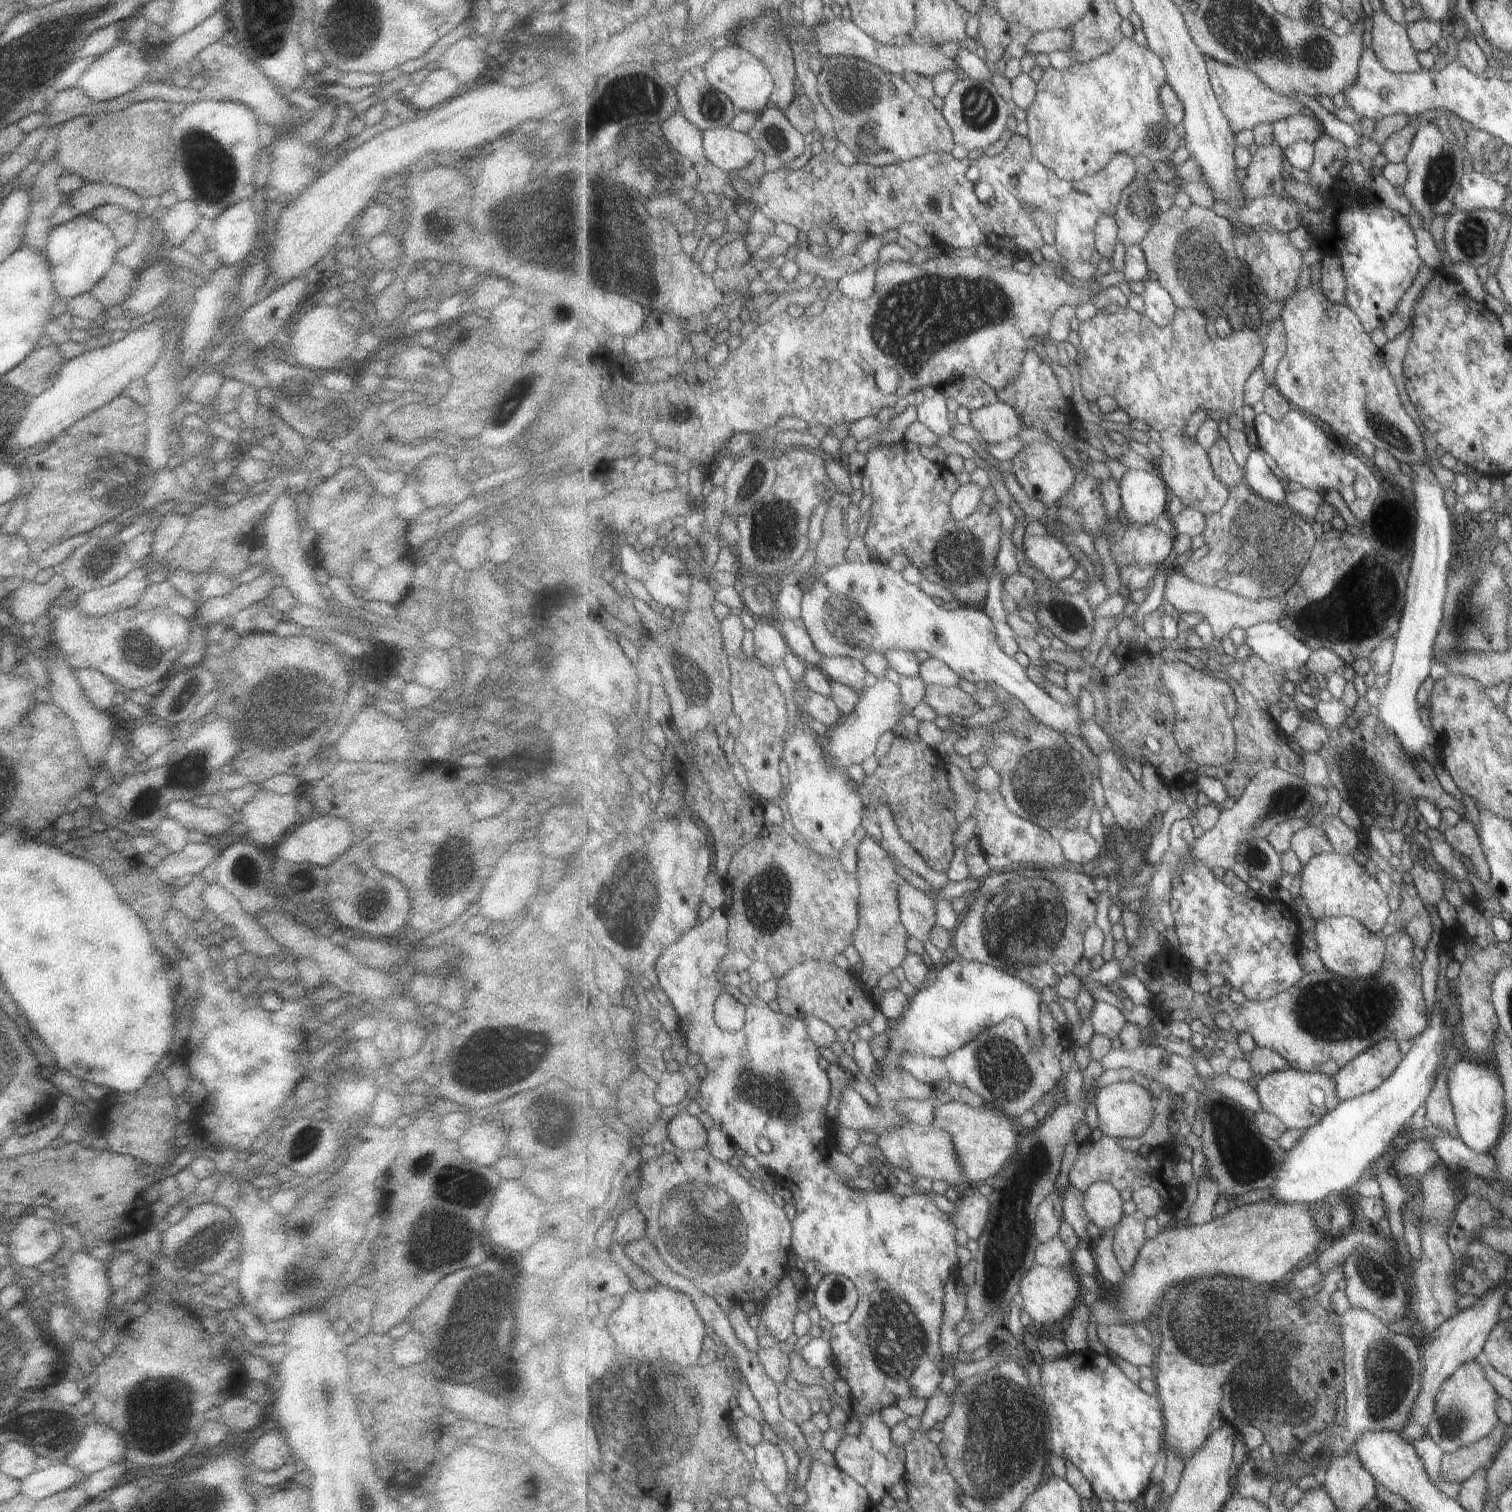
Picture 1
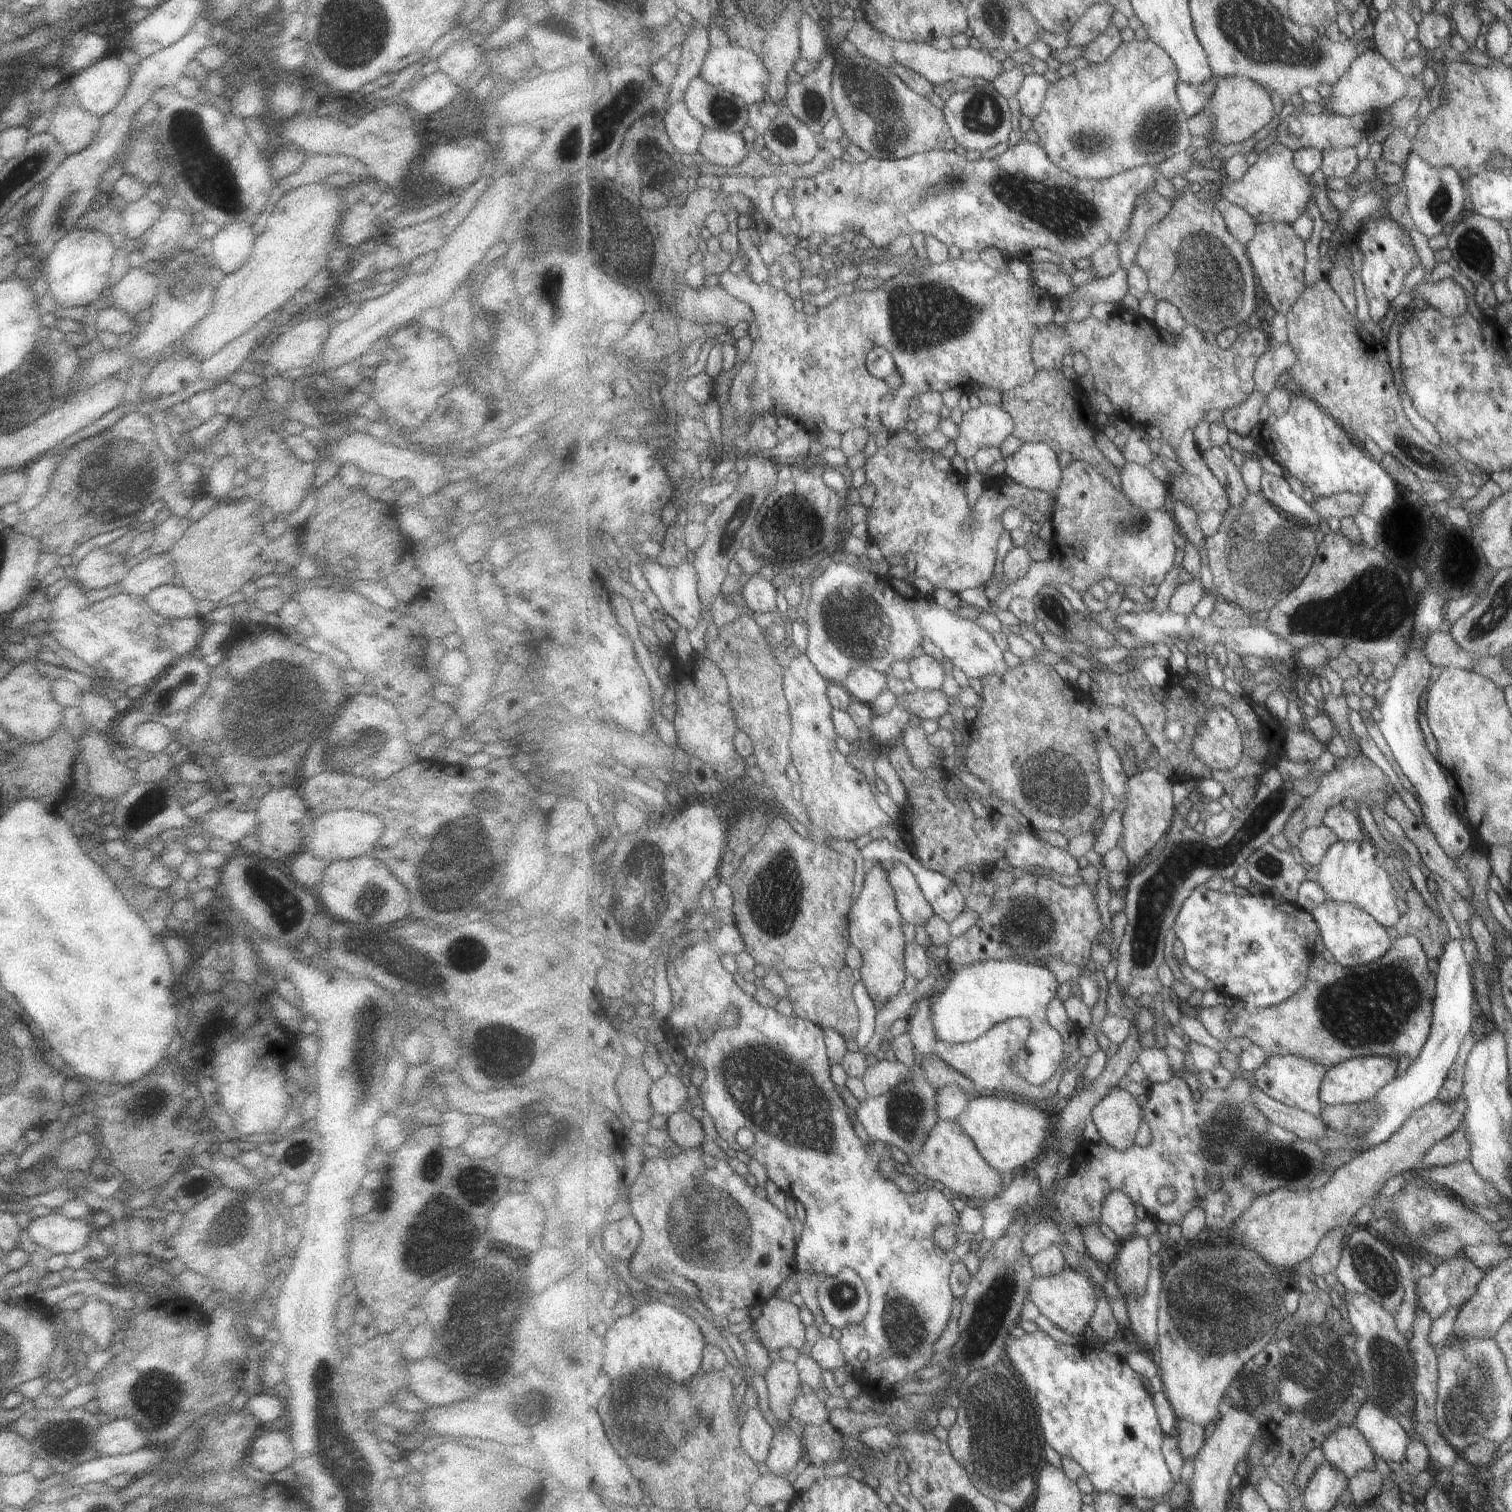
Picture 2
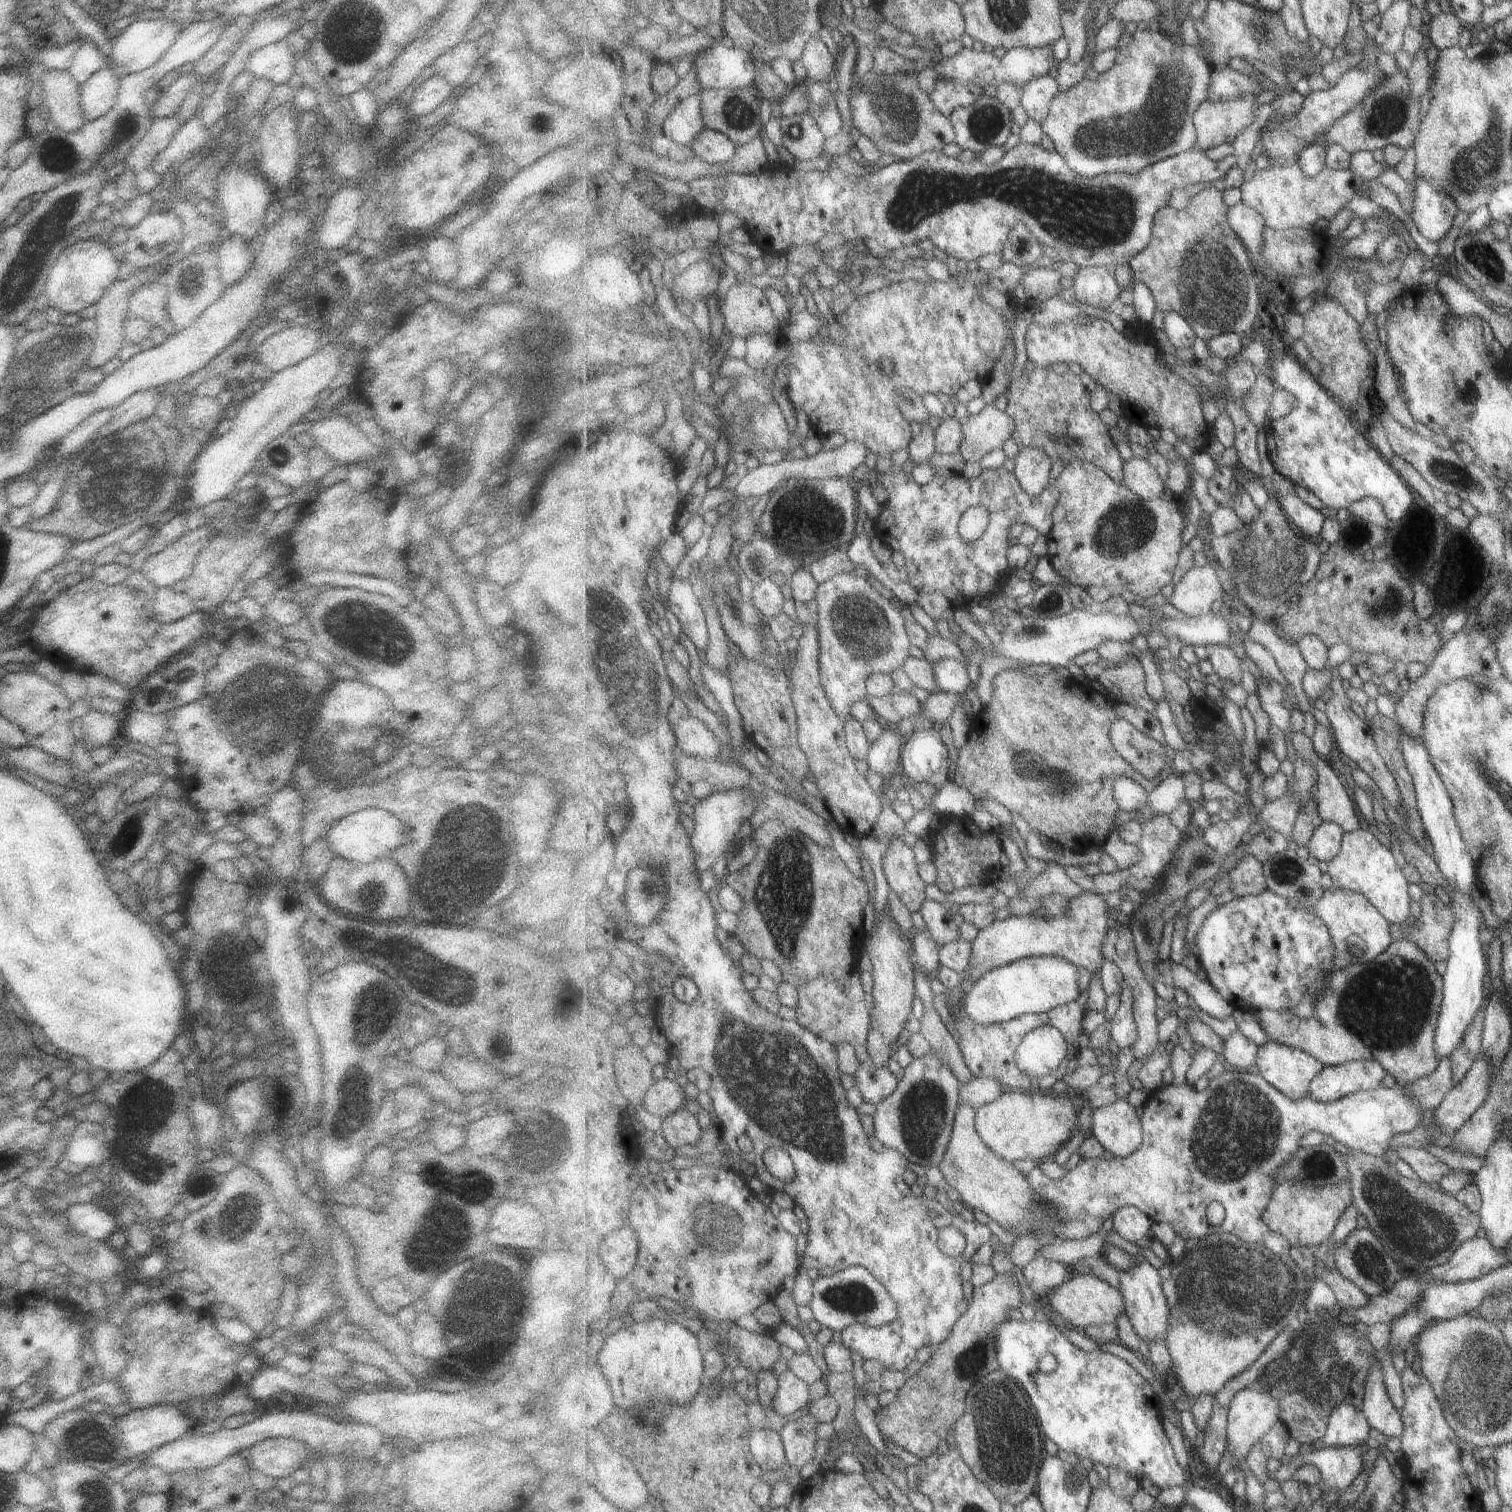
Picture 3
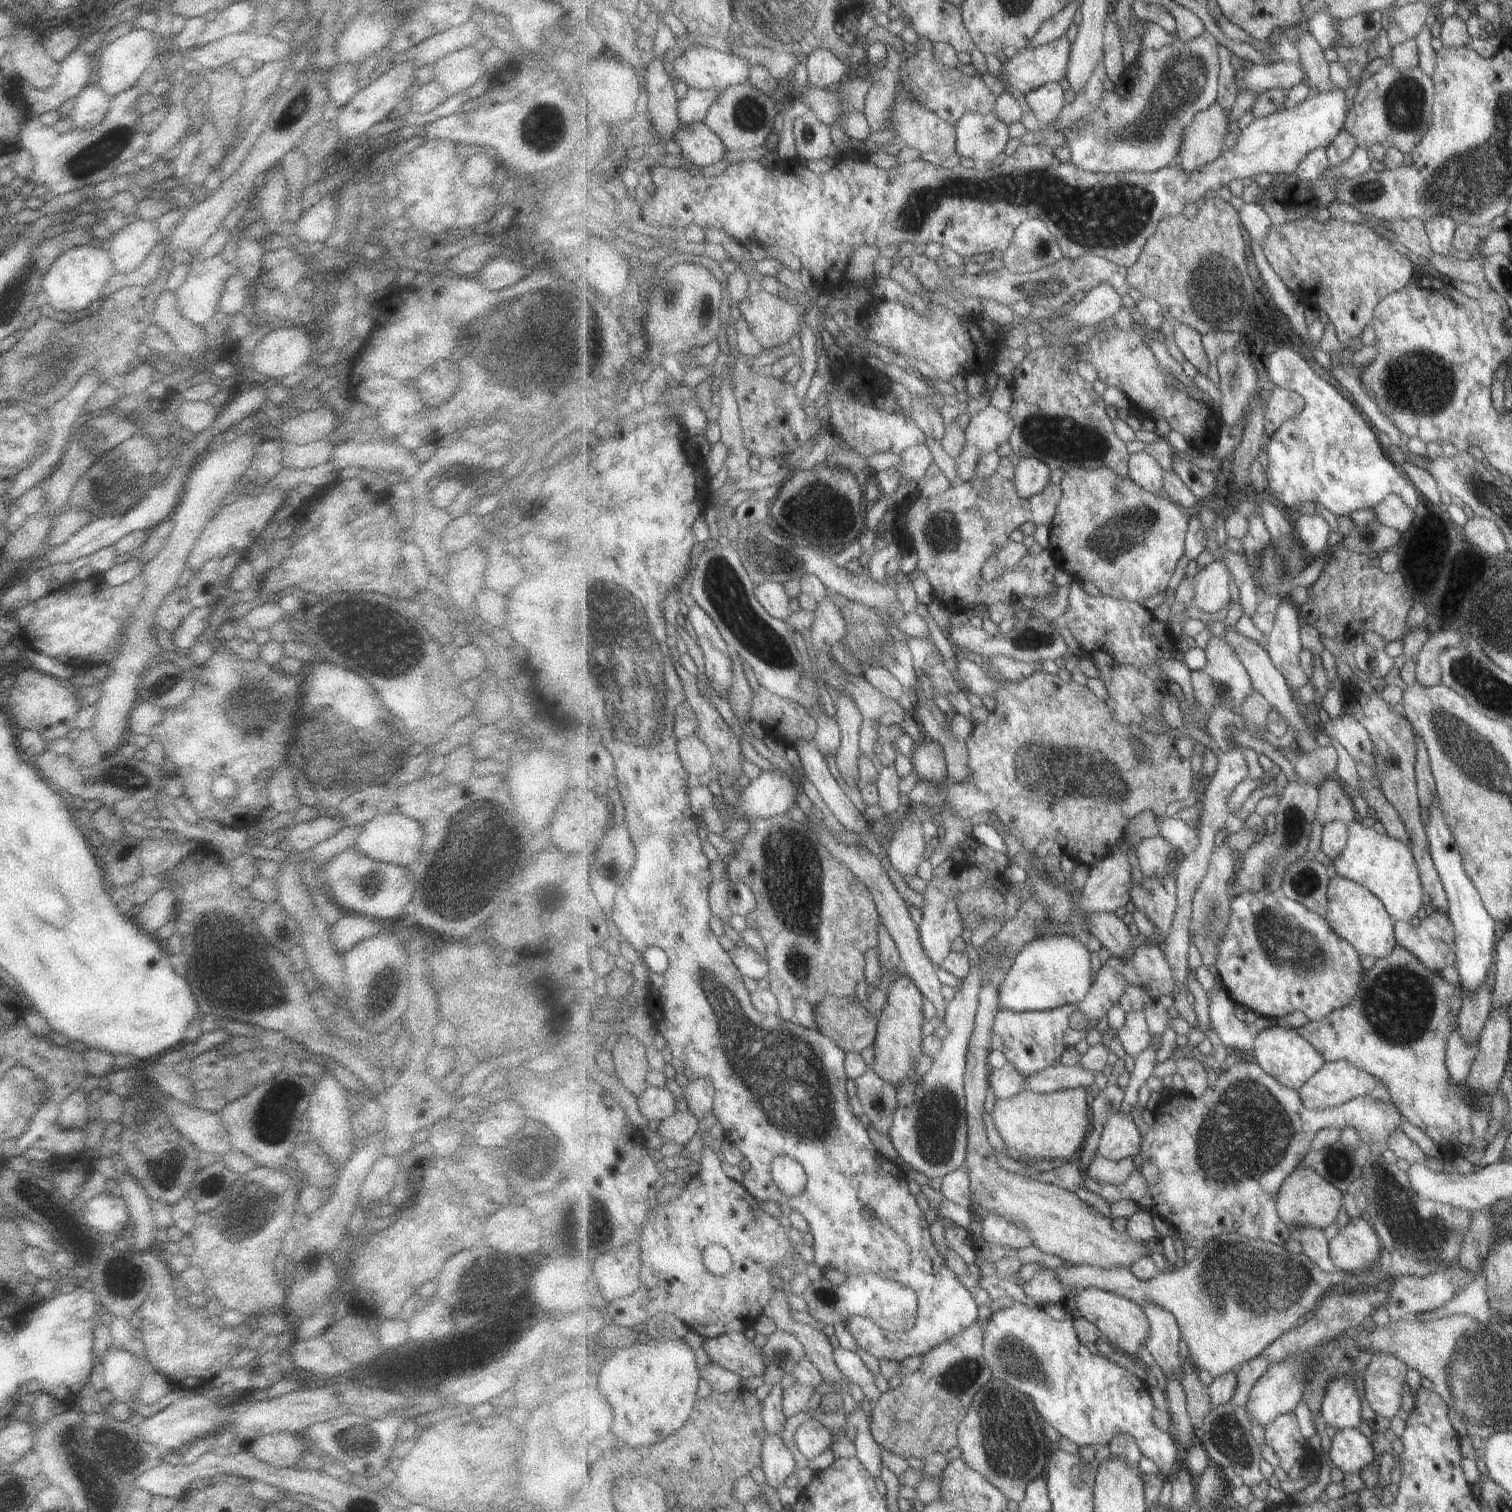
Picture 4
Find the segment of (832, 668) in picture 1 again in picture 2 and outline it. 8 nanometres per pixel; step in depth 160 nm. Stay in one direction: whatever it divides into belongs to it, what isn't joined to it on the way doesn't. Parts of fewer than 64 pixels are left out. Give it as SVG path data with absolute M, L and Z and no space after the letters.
M851 664L847 678L840 683L840 686L851 698L867 704L887 690L887 679L888 676L885 676L884 672L865 665Z

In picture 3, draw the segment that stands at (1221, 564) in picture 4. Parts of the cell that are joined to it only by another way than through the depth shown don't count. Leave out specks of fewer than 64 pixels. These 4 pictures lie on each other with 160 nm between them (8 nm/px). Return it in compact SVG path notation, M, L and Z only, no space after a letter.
M1209 564L1205 567L1194 567L1174 588L1170 596L1169 610L1191 617L1210 614L1213 604L1217 600L1221 600L1223 594L1225 594L1225 590L1221 586L1221 580L1217 576L1215 566Z

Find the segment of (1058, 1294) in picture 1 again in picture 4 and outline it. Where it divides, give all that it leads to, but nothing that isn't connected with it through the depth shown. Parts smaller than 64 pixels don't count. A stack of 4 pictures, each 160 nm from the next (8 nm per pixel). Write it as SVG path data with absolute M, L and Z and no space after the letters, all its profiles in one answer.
M1087 1287L1078 1295L1075 1294L1075 1301L1081 1317L1096 1324L1113 1346L1125 1355L1129 1354L1131 1357L1138 1358L1137 1354L1141 1346L1148 1342L1149 1335L1152 1334L1150 1320L1141 1303L1095 1287Z

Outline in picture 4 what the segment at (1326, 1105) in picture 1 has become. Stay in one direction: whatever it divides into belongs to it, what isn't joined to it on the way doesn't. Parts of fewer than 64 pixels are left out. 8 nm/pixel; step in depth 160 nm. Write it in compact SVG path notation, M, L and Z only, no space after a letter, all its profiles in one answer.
M1281 1025L1267 1027L1256 1034L1252 1052L1254 1062L1259 1063L1265 1072L1277 1077L1281 1084L1297 1090L1326 1063L1322 1052L1304 1036L1301 1036L1296 1028L1282 1027Z

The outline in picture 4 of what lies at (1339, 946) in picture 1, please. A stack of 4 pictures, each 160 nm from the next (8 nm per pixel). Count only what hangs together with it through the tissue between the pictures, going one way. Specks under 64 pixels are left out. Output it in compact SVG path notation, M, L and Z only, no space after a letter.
M1336 874L1328 884L1327 920L1333 930L1349 941L1361 956L1382 959L1392 954L1398 945L1396 920L1389 914L1384 902L1365 885Z

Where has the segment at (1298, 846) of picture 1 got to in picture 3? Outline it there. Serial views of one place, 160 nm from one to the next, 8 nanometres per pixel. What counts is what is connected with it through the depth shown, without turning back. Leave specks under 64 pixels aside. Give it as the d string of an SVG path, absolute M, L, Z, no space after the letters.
M1324 821L1306 844L1309 858L1325 866L1341 852L1345 834L1346 832L1337 823Z

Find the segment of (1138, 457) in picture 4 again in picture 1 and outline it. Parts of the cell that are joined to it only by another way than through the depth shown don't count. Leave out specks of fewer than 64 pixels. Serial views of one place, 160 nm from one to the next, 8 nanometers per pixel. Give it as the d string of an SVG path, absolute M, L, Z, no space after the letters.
M1129 469L1123 474L1120 483L1120 493L1122 501L1124 502L1124 507L1121 511L1131 523L1155 523L1156 518L1159 518L1161 514L1167 514L1171 492L1168 488L1168 484L1158 472L1147 472L1146 470L1141 469Z

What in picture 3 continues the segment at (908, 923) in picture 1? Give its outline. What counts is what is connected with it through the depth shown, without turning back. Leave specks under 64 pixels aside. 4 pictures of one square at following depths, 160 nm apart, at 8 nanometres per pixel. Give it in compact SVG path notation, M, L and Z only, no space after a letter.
M893 839L883 850L882 865L889 885L888 892L894 892L901 904L912 912L920 912L925 904L925 882L919 876L915 862L915 850L899 839Z

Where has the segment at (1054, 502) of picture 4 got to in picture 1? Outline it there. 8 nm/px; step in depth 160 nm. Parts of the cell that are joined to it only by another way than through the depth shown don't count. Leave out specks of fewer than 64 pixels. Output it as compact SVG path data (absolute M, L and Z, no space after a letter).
M903 440L900 443L891 443L881 445L880 447L875 447L867 452L867 455L868 461L863 469L863 472L858 478L858 484L864 490L865 494L870 494L871 498L873 499L872 506L869 510L871 515L870 521L868 522L868 526L863 538L869 554L873 558L879 558L879 560L889 560L892 556L895 556L897 552L903 551L909 558L909 562L920 570L923 578L931 582L941 584L945 588L949 589L960 602L959 606L967 607L969 609L983 610L984 600L986 599L985 596L987 596L987 590L989 590L989 580L991 580L991 574L993 574L993 570L995 570L997 567L997 555L1000 551L1002 541L1001 516L999 516L999 514L997 514L997 512L991 508L991 505L981 503L969 516L967 516L967 518L964 518L963 520L955 520L951 514L951 501L953 495L957 492L957 490L959 490L959 480L957 480L955 475L953 475L944 465L940 465L934 463L932 460L929 460L922 453L920 445L918 444Z

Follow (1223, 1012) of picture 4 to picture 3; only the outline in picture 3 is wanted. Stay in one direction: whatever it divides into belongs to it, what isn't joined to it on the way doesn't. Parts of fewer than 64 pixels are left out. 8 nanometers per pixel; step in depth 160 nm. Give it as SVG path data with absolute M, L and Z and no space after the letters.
M1239 1031L1229 1035L1225 1042L1225 1065L1240 1071L1254 1070L1260 1046L1245 1038Z

